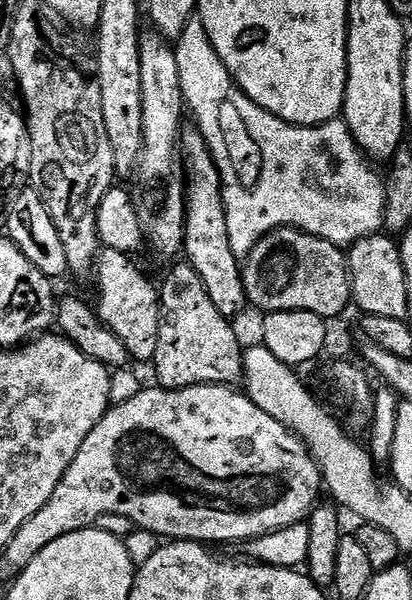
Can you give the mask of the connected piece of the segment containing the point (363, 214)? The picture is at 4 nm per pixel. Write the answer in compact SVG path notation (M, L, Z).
M197 17L184 25L184 33L178 35L174 52L185 106L189 114L190 111L194 114L197 130L206 138L222 178L228 241L238 260L245 260L259 239L282 227L294 227L306 235L332 241L343 249L383 230L386 180L382 175L378 176L374 168L377 166L362 154L345 119L339 117L319 127L297 127L260 109L260 105L253 103L236 86L224 61L220 61L216 49L212 49L212 41L208 41L208 33Z

